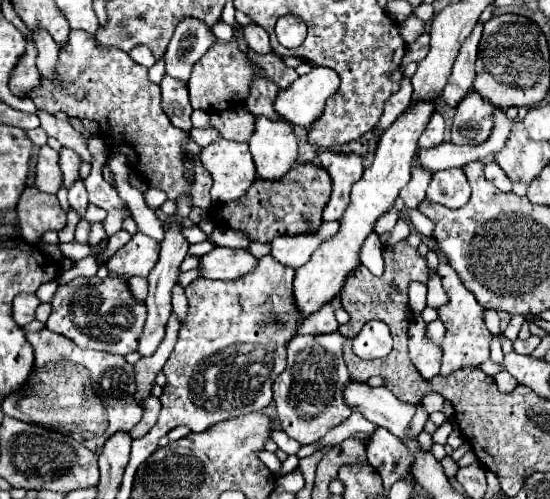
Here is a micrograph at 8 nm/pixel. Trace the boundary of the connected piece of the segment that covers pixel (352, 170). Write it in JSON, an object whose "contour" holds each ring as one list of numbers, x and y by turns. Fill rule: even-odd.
{"contour":[[324,150,324,152,318,152,314,162,324,166,328,170,328,174,332,176,332,182,334,182,332,196,324,208,322,218,324,220,340,220,342,212,348,206,350,188,354,186,354,182,358,182,362,178,362,172,364,172,362,156,358,156,354,152]]}

